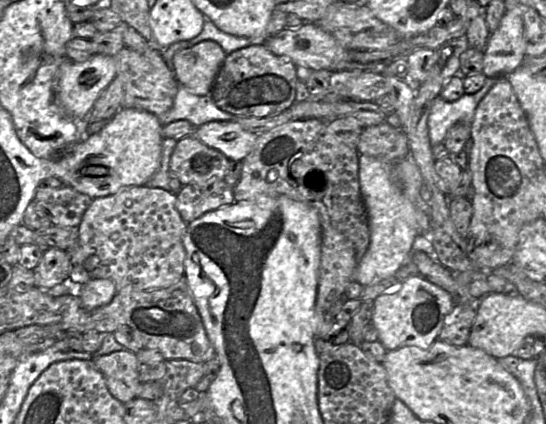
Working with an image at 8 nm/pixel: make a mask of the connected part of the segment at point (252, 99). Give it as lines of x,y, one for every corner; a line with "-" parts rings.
251,44
226,56
210,95
219,109
244,118
270,118
296,101
297,66
272,53
264,44

